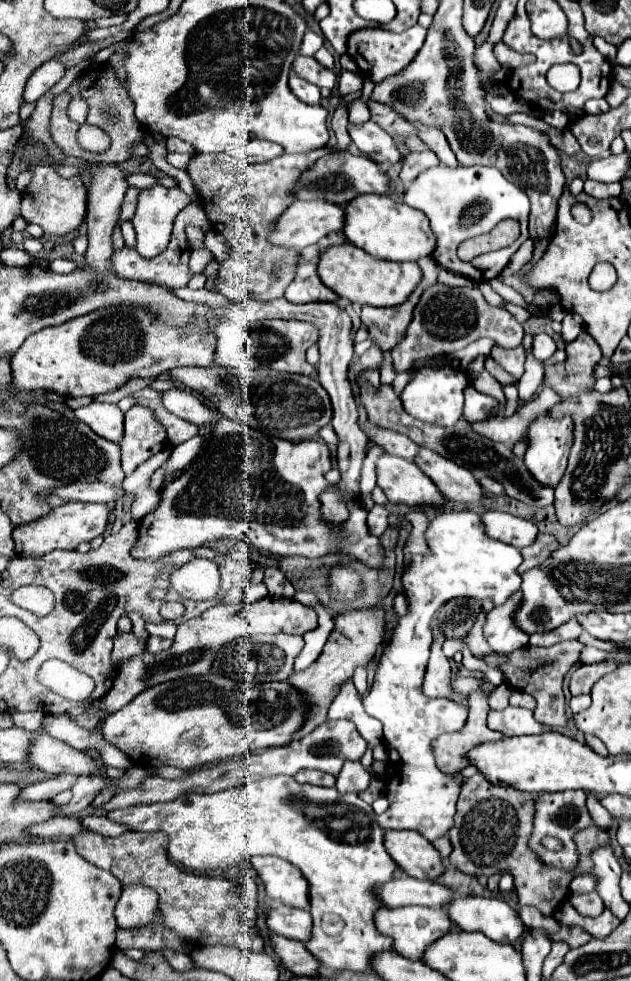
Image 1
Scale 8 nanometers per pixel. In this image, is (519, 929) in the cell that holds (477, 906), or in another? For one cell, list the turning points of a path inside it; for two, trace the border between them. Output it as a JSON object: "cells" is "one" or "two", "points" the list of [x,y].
{"cells":"one","points":[[504,921]]}

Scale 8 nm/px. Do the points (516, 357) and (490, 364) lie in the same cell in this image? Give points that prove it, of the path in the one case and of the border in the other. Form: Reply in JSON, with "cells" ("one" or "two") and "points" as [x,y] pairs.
{"cells":"two","points":[[490,356],[507,373],[510,373],[519,381]]}

